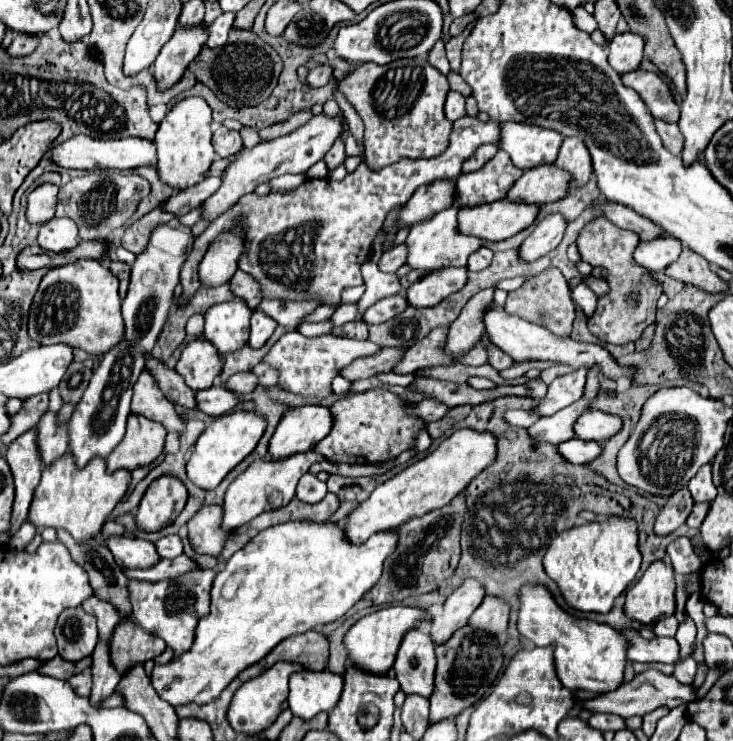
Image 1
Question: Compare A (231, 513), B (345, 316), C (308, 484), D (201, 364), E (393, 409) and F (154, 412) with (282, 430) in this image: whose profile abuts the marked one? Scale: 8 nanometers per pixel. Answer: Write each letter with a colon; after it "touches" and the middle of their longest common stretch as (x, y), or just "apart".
A: touches (289, 456)
B: apart
C: apart
D: apart
E: touches (329, 430)
F: apart

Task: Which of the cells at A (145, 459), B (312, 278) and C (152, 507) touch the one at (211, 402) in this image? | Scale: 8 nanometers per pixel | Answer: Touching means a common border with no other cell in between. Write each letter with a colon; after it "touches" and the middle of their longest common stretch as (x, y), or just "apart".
A: apart
B: apart
C: apart

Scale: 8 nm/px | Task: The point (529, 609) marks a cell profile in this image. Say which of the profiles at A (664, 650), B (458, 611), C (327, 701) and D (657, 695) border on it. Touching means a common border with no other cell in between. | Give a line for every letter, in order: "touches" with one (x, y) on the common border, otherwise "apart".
A: touches (626, 644)
B: apart
C: apart
D: touches (612, 690)

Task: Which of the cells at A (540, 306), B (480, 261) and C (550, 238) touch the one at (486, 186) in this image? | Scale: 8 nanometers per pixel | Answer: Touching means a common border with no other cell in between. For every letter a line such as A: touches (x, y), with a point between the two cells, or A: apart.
A: apart
B: apart
C: apart

